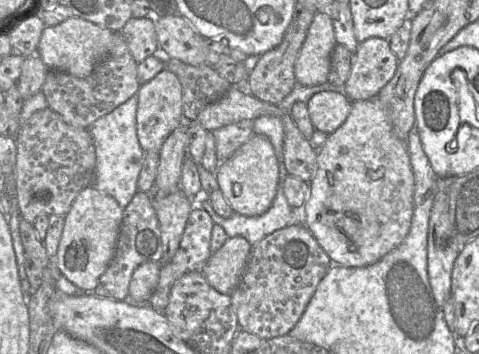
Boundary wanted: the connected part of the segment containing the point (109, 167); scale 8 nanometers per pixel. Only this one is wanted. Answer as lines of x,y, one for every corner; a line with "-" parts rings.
136,93
88,127
94,142
96,155
93,186
98,191
112,196
123,209
138,191
137,181
144,158
144,150
137,136
137,108
138,96

